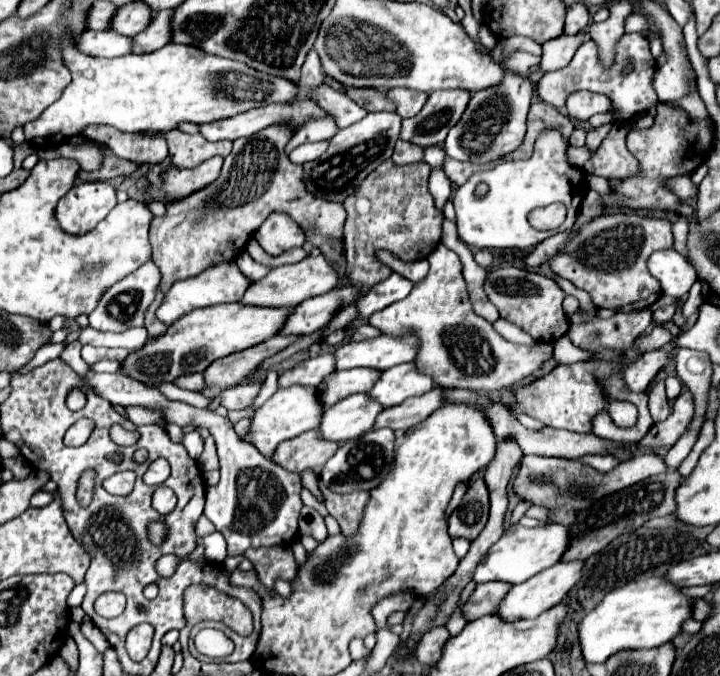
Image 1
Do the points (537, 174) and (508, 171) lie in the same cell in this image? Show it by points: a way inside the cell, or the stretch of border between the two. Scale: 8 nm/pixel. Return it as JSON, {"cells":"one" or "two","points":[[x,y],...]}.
{"cells":"one","points":[[523,176]]}

